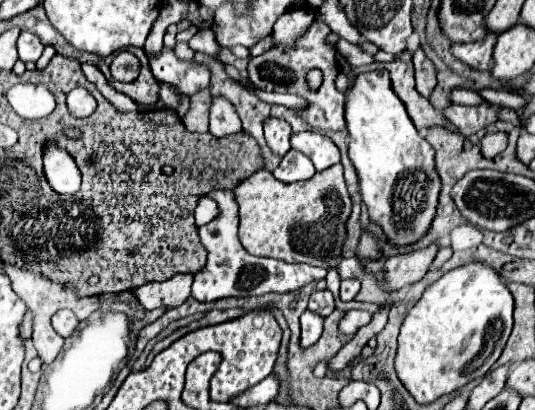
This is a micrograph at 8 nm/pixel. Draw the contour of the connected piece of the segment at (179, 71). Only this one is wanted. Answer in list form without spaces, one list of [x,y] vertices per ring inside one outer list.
[[[165,48],[159,58],[149,58],[149,66],[157,80],[175,84],[187,96],[193,96],[195,92],[209,86],[209,70],[195,62],[177,60],[171,48]]]

